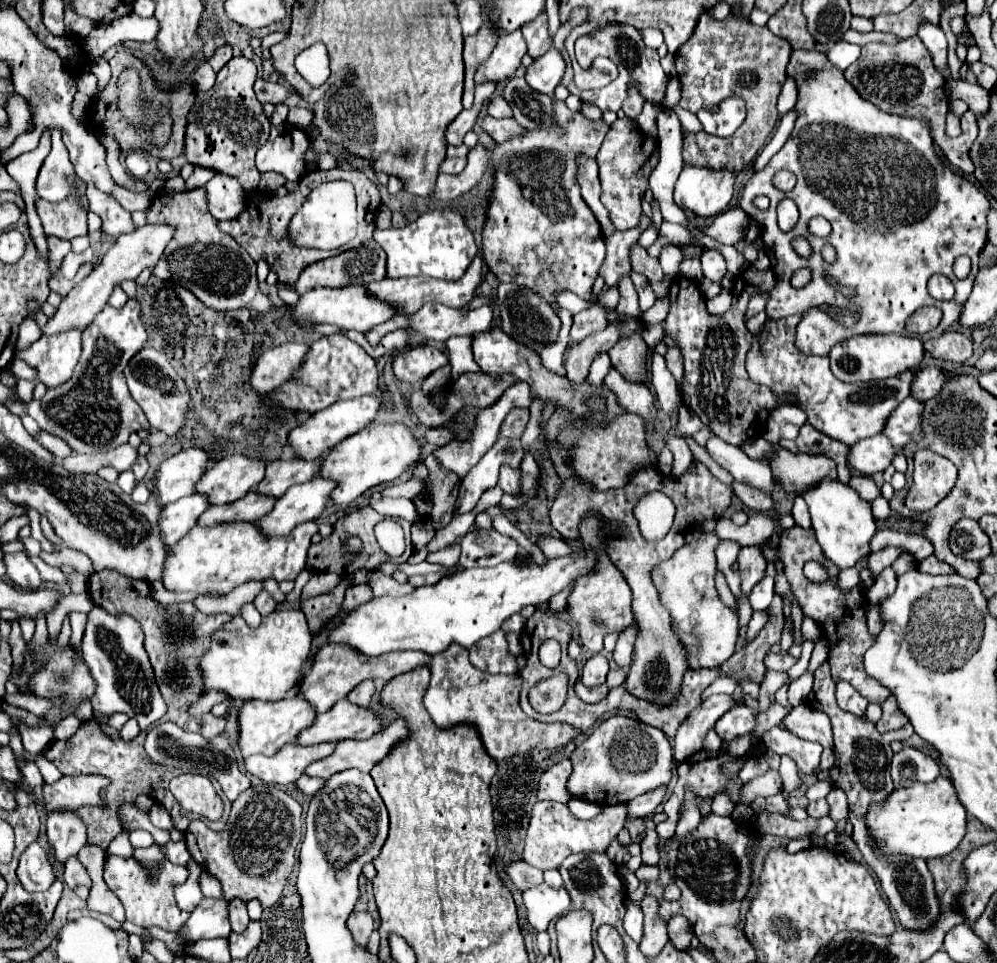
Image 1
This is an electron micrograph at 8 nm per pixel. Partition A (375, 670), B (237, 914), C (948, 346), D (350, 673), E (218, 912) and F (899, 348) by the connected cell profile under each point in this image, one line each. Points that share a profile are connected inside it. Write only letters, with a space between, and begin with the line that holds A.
A D
B
C
E
F

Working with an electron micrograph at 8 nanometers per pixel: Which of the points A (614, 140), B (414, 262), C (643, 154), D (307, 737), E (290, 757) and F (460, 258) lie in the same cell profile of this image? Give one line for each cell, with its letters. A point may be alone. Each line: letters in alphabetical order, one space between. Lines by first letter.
A C
B F
D
E

